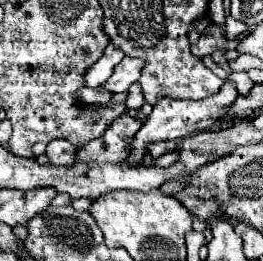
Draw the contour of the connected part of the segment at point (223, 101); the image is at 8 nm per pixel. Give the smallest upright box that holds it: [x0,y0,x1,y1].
[128,79,238,167]

